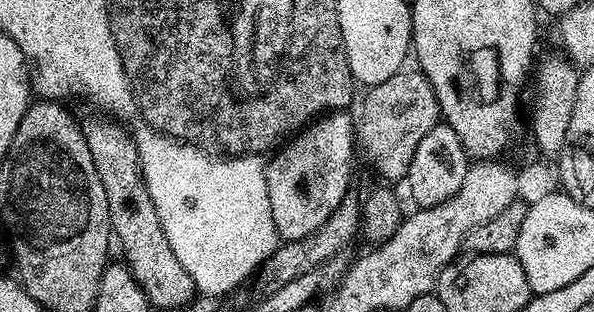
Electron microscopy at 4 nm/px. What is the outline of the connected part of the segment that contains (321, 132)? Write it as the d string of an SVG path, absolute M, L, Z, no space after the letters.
M346 111L323 114L269 156L268 205L272 205L272 221L279 240L295 241L316 233L348 194L354 151L356 155L356 123L348 116Z

